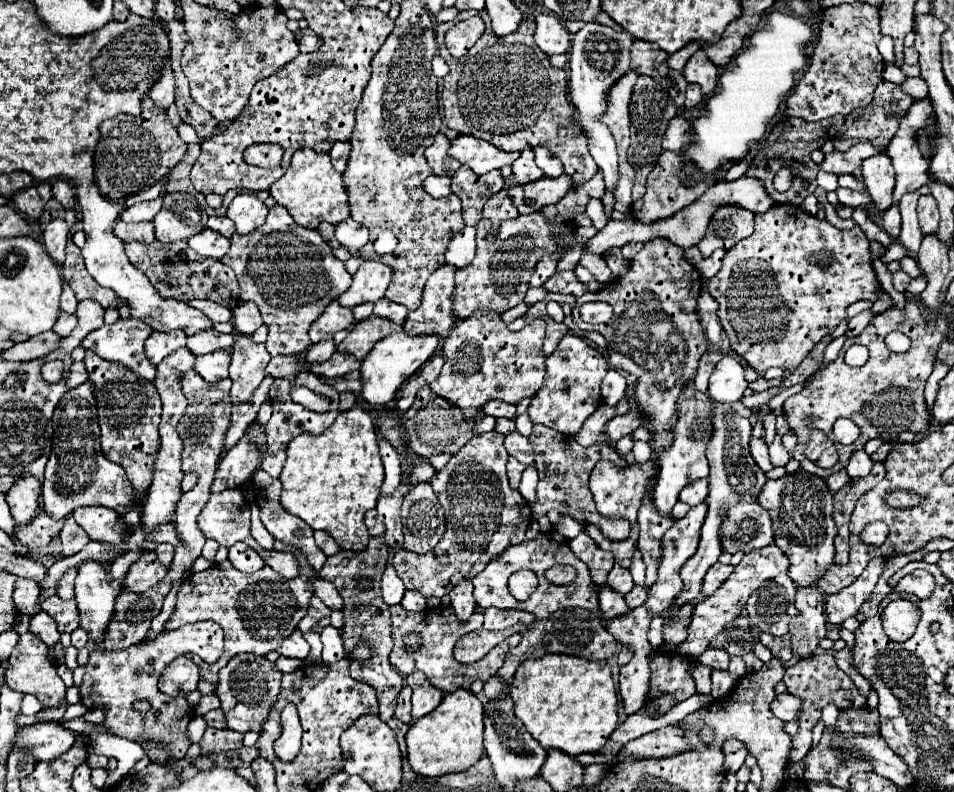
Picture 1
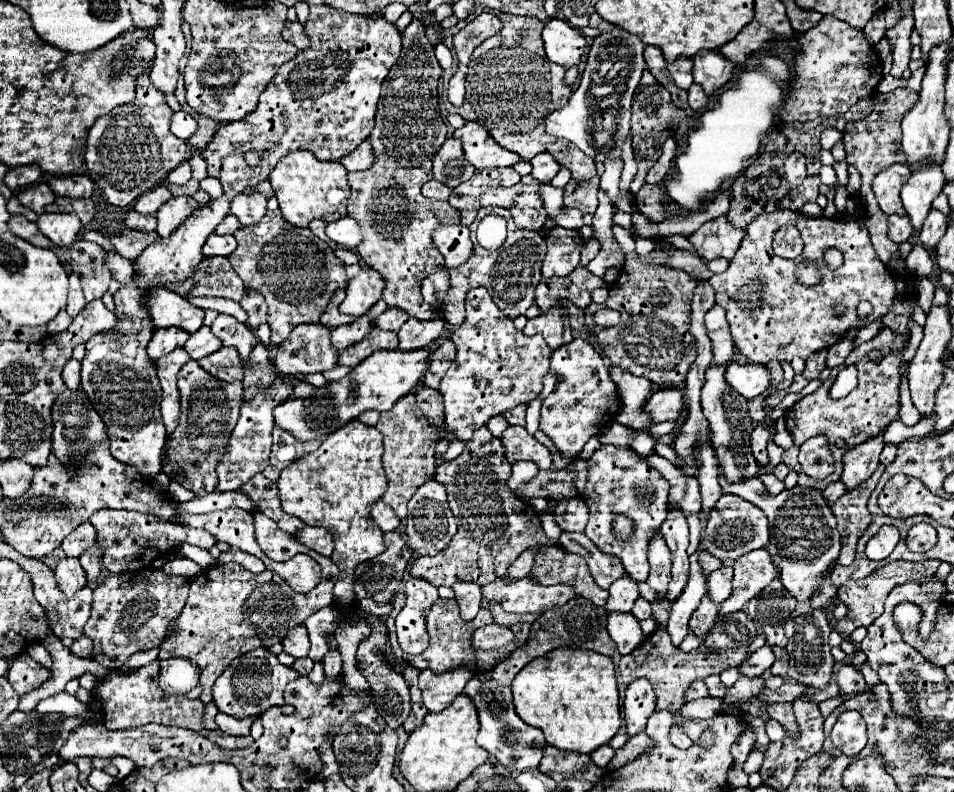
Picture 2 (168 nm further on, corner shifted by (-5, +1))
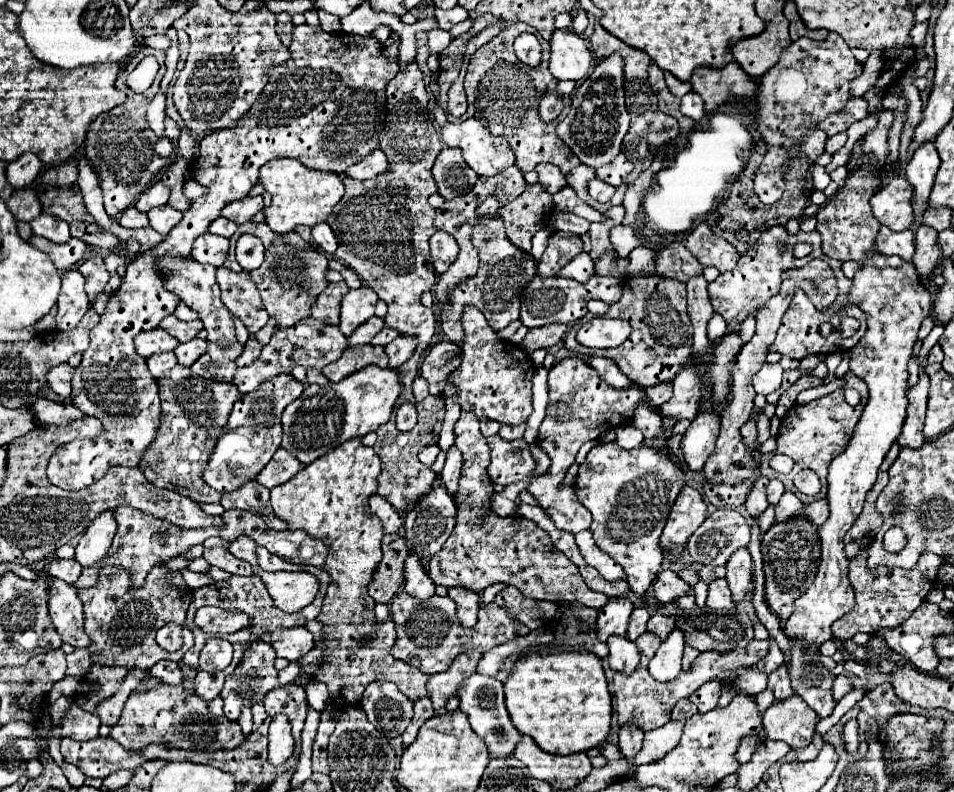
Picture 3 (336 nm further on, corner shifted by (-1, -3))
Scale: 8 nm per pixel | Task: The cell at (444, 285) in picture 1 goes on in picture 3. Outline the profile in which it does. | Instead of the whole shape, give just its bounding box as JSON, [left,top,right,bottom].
[384,335,416,369]

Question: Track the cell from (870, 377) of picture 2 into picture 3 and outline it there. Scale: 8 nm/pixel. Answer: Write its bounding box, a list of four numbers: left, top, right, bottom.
[760,371,869,499]

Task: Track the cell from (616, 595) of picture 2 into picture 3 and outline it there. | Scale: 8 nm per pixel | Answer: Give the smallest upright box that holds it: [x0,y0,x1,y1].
[596,597,634,641]

